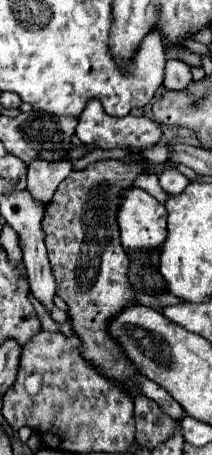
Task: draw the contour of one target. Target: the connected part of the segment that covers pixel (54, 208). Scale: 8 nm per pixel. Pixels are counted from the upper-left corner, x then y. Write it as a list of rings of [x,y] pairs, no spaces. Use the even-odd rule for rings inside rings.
[[[134,153],[138,165],[136,167],[128,167],[122,161],[98,161],[88,165],[82,171],[74,171],[70,173],[56,189],[52,201],[46,207],[46,215],[42,221],[44,233],[46,233],[46,249],[48,249],[48,259],[52,265],[52,273],[56,277],[56,295],[60,299],[66,301],[68,305],[68,317],[72,319],[72,329],[76,335],[80,335],[82,343],[84,343],[84,357],[102,369],[104,375],[128,385],[128,389],[132,389],[134,395],[138,395],[140,391],[134,387],[134,383],[130,381],[130,375],[136,371],[136,367],[120,353],[120,347],[116,345],[116,341],[112,341],[106,333],[106,323],[118,313],[122,311],[126,305],[132,305],[132,293],[130,293],[130,283],[128,283],[128,257],[126,251],[120,243],[120,233],[118,233],[118,225],[116,225],[116,195],[134,185],[136,175],[146,167],[140,159],[138,153]]]

